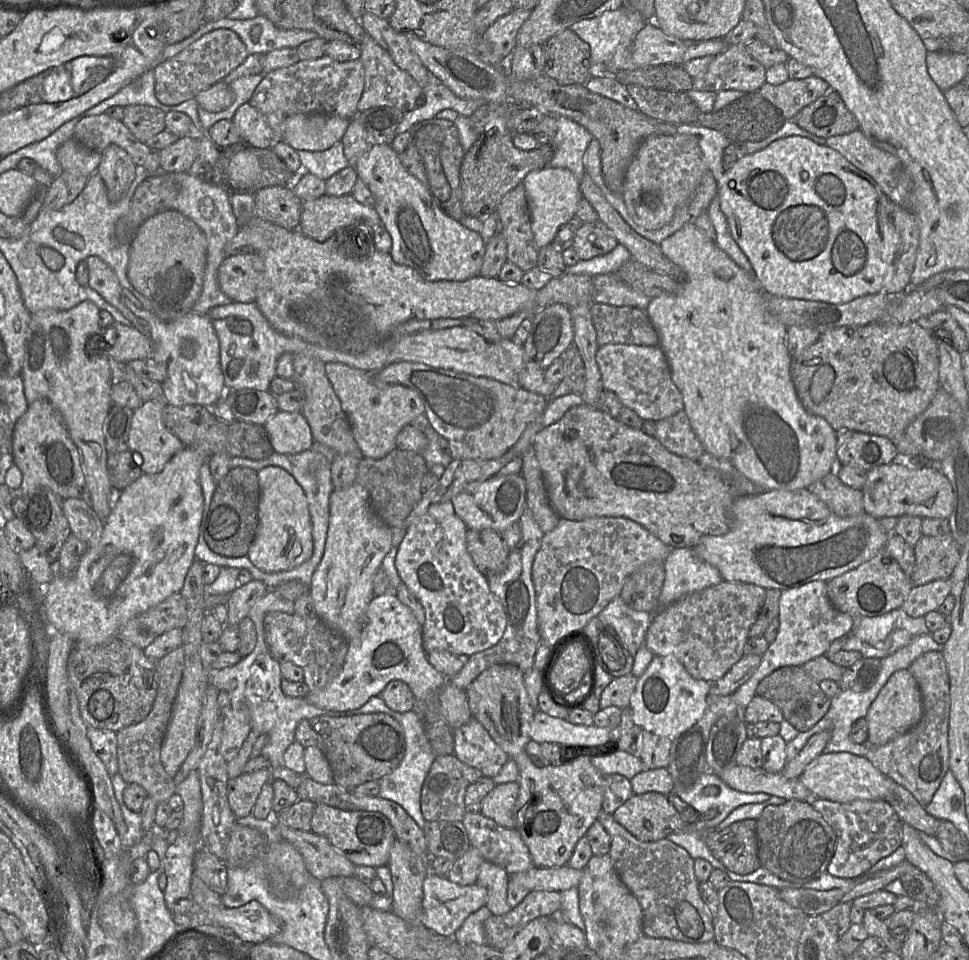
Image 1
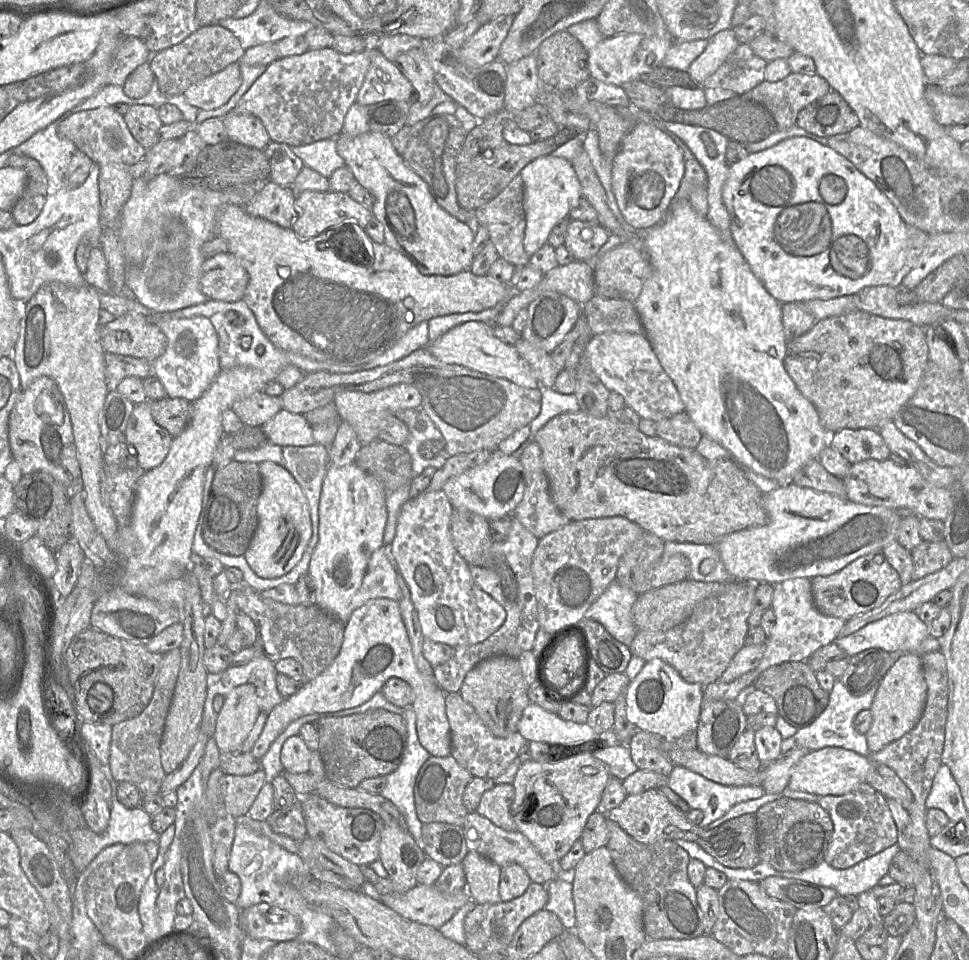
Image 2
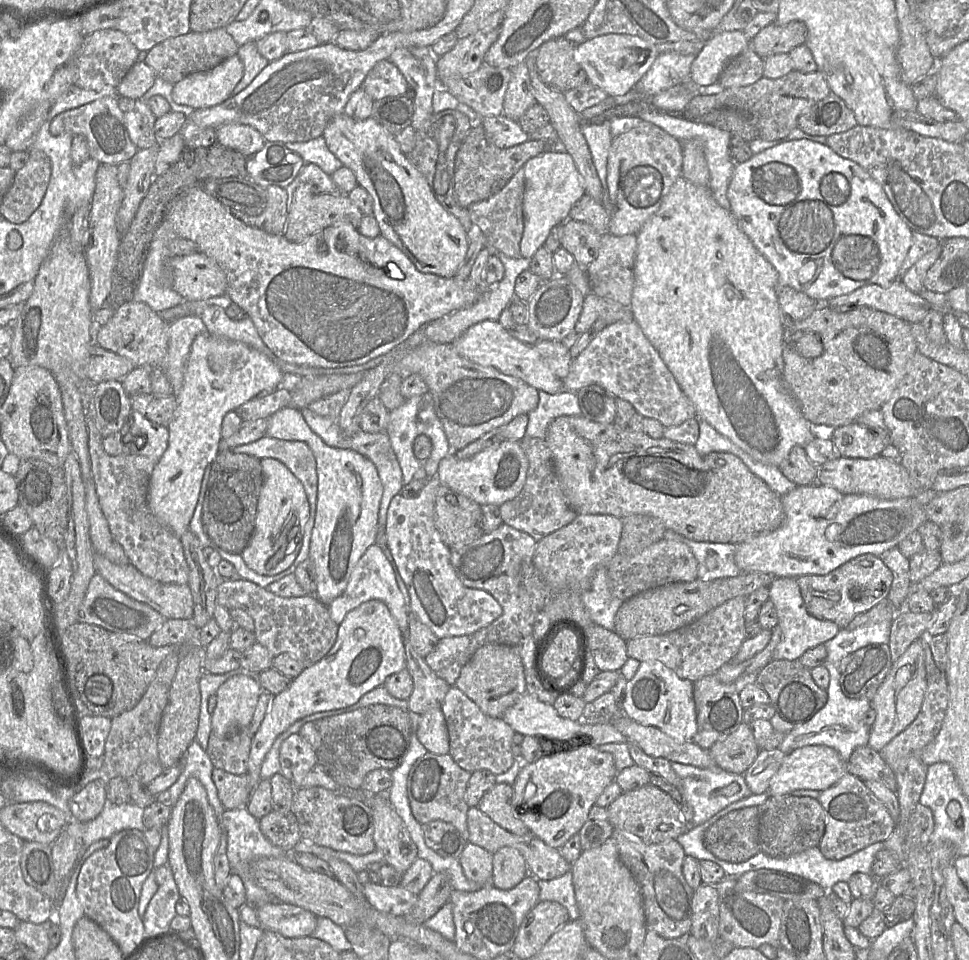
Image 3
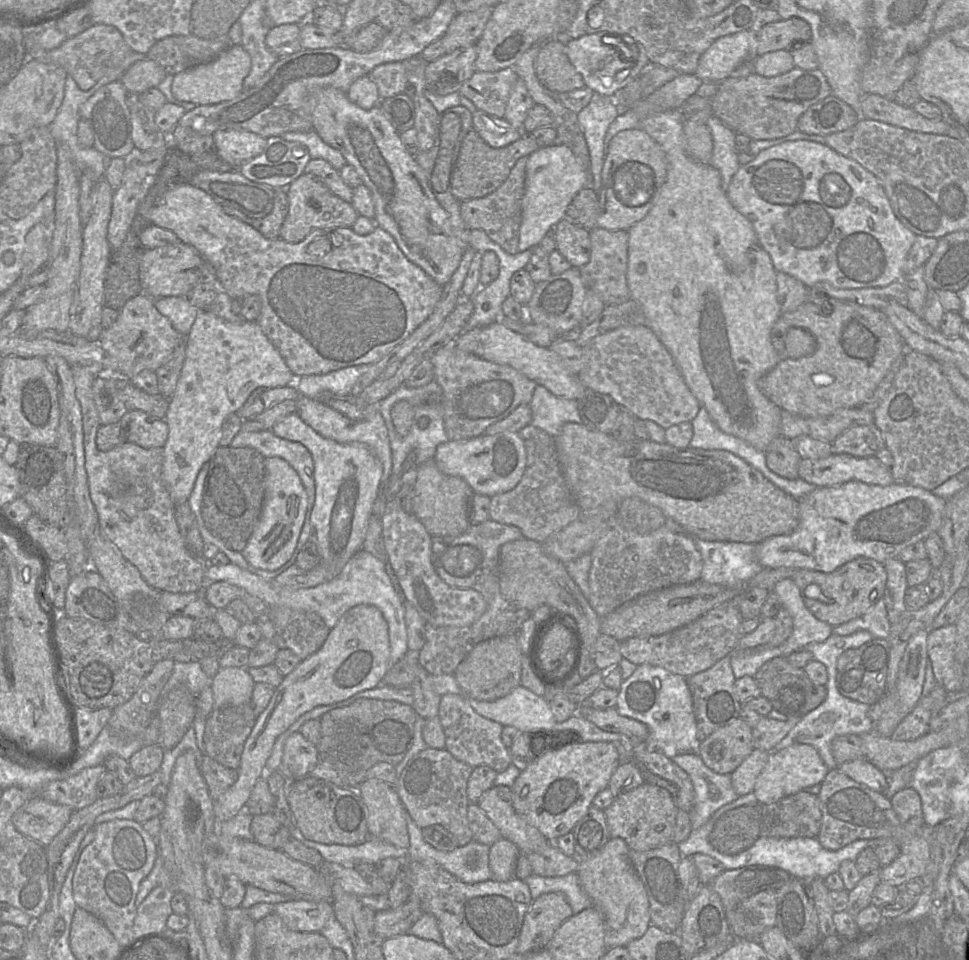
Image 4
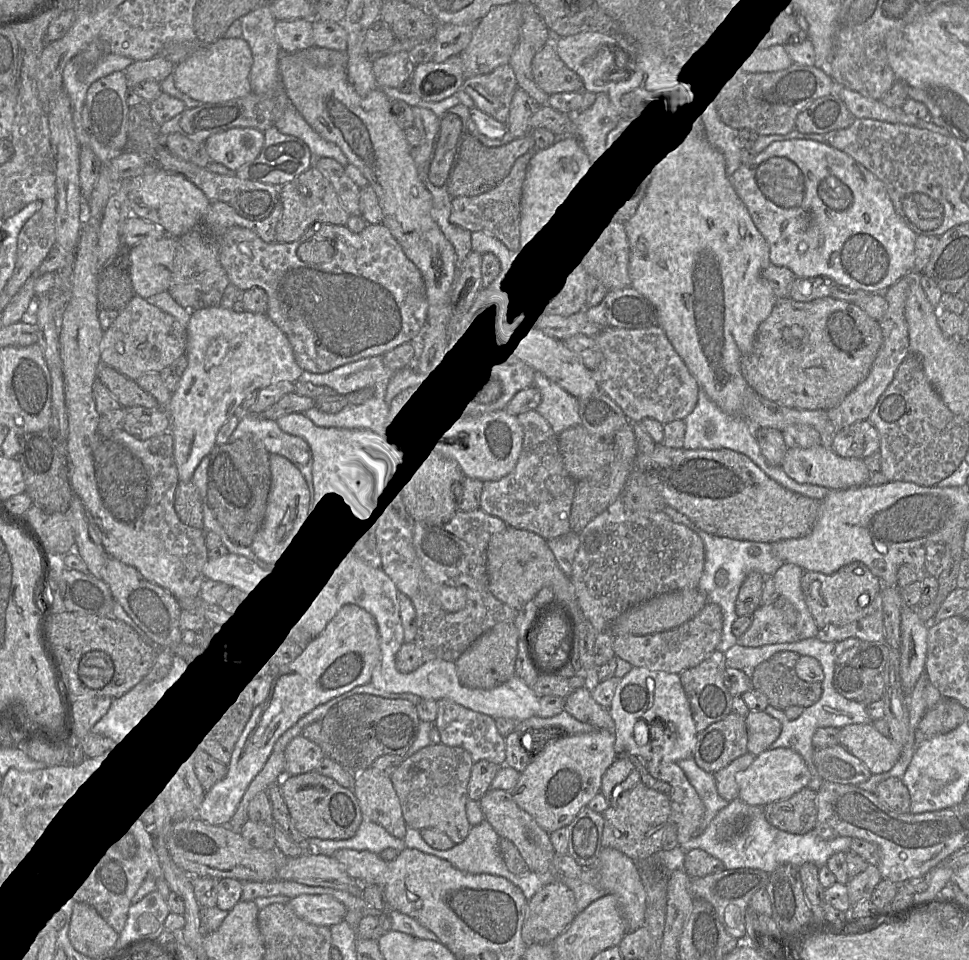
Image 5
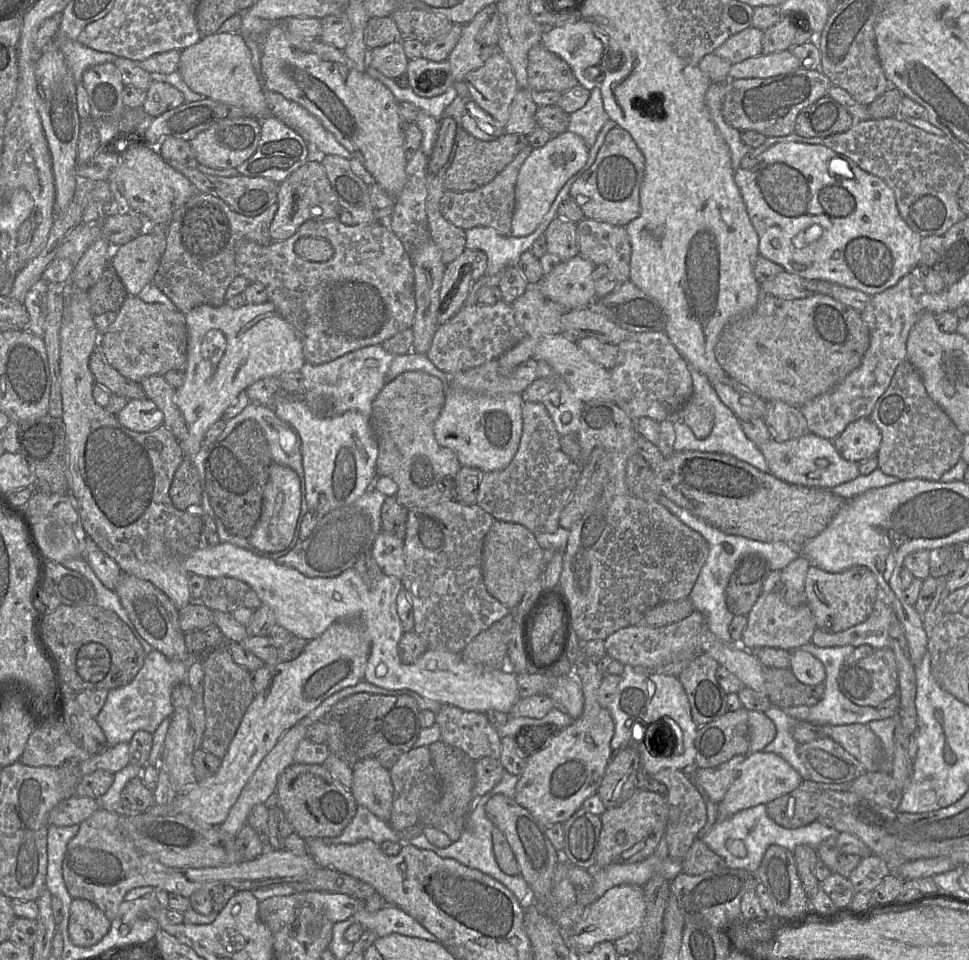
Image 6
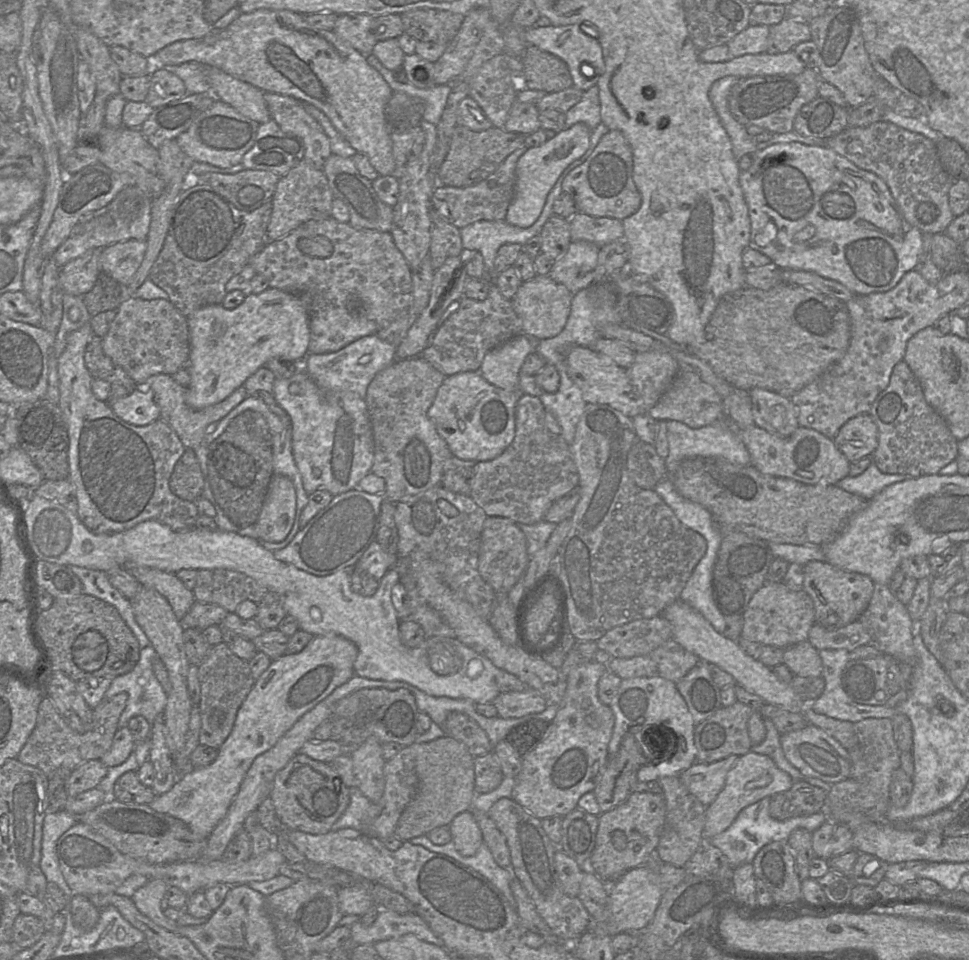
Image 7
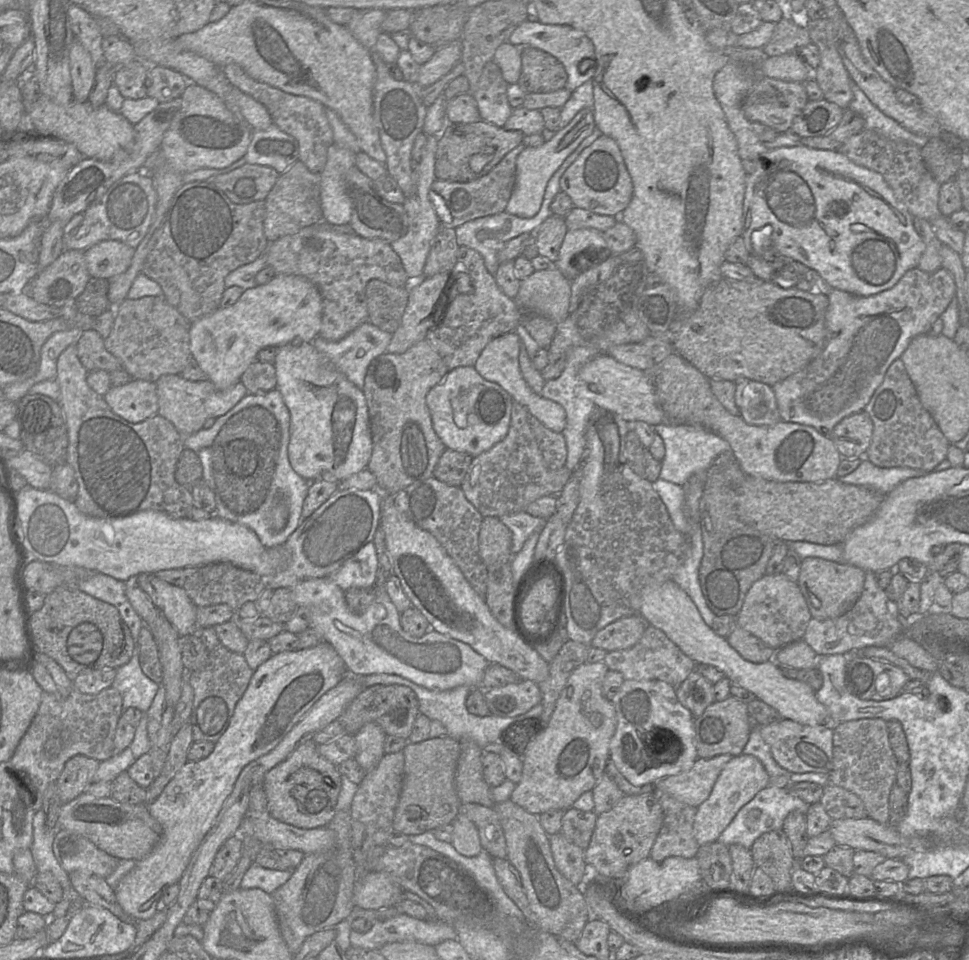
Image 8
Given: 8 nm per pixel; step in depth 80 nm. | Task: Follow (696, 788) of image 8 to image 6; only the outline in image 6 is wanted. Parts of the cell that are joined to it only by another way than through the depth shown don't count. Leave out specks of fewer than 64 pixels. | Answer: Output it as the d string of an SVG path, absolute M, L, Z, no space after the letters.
M737 755L714 768L697 768L692 779L706 799L718 804L727 793L747 755Z

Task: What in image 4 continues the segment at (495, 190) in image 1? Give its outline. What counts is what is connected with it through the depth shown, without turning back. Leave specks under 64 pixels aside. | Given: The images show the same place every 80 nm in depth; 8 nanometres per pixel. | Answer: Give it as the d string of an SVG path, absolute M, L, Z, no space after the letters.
M470 130L461 142L450 191L460 202L482 198L498 189L508 178L516 162L541 148L531 134L523 134L517 141L493 148L474 130Z

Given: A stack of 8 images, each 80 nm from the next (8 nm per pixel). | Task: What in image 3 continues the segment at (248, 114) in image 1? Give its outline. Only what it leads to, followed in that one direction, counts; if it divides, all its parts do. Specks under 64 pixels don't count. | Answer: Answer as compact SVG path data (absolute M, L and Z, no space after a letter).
M228 123L217 128L217 143L236 150L249 158L263 149L266 140L252 126Z

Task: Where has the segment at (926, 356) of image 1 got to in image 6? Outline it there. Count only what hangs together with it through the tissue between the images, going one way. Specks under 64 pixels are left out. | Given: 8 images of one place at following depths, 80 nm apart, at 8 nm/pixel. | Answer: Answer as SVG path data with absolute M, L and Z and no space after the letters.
M762 295L752 312L724 328L715 356L726 375L751 393L801 408L855 370L869 344L869 330L860 312L831 296L781 299Z

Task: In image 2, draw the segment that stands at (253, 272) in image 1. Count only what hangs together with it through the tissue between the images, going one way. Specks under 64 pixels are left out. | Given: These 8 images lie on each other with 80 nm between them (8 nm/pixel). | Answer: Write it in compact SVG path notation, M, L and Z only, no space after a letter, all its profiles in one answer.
M230 253L214 255L203 262L200 286L210 300L241 301L248 283L247 271Z

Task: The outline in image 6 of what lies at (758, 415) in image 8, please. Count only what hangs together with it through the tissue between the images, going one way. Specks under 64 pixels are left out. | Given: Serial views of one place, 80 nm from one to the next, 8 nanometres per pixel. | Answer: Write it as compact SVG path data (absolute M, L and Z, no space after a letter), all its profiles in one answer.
M767 401L763 421L772 439L778 442L800 438L810 432L800 409L782 401Z

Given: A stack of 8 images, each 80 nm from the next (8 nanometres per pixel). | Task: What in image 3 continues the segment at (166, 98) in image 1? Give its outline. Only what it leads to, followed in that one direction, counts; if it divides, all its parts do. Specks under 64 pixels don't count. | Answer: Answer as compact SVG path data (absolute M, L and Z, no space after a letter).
M217 28L207 32L192 32L177 37L168 38L155 45L146 53L145 62L157 77L173 85L186 76L213 69L227 58L238 53L239 46L224 28Z

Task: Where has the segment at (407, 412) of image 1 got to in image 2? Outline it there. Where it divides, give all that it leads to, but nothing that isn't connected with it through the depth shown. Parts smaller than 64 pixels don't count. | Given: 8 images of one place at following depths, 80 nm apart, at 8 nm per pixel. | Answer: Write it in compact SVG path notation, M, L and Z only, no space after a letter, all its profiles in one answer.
M395 384L374 392L342 390L334 398L337 411L355 431L362 445L378 440L379 426L388 415L395 415L399 410L418 409L422 406L419 391L409 384Z

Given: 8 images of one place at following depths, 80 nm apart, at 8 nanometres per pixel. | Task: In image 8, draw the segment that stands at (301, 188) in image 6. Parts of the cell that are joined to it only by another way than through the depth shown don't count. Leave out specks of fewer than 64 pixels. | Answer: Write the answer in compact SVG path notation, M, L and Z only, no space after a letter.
M298 160L280 174L264 201L266 203L264 234L269 242L295 234L306 226L320 223L323 220L320 174L311 172L303 162Z

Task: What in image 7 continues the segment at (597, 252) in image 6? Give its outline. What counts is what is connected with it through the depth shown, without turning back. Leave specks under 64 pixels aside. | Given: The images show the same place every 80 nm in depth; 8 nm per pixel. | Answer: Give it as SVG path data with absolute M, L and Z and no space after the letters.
M577 212L569 219L571 241L587 241L602 248L606 244L622 239L622 221L609 217L594 217Z

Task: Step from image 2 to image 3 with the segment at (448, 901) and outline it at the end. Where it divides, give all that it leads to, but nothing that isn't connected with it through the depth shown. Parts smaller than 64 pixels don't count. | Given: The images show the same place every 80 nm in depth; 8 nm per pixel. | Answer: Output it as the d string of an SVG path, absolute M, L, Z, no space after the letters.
M367 882L363 884L366 900L380 912L404 917L415 905L418 894L413 894L402 886L382 886Z

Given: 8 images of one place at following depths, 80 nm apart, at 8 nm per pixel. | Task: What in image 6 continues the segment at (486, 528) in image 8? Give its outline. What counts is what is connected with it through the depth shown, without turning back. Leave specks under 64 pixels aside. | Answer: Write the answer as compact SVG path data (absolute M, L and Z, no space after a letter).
M495 520L484 539L482 552L482 571L488 592L510 610L515 609L527 590L540 579L547 563L547 552L538 544L533 532L524 526Z

